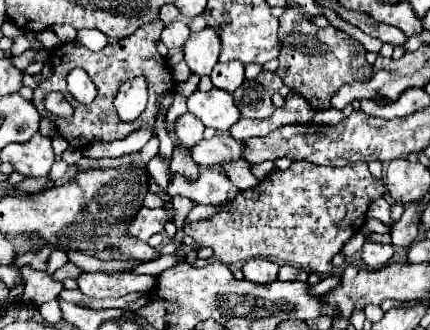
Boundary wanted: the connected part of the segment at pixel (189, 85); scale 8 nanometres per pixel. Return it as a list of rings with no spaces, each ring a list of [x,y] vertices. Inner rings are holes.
[[[192,73],[188,81],[184,81],[184,83],[178,83],[178,85],[176,85],[176,91],[178,91],[180,95],[188,97],[190,93],[194,93],[194,91],[198,89],[198,81],[200,81],[200,77],[196,77],[196,73]]]

